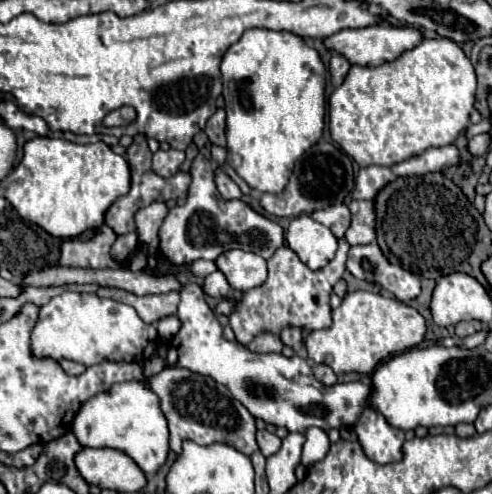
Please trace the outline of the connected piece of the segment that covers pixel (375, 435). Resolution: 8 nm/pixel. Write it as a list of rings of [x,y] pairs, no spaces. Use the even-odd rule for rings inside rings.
[[[367,408],[359,422],[353,426],[363,446],[363,452],[379,464],[391,464],[401,458],[401,444],[405,440],[405,432],[393,428],[383,414],[373,408]]]

